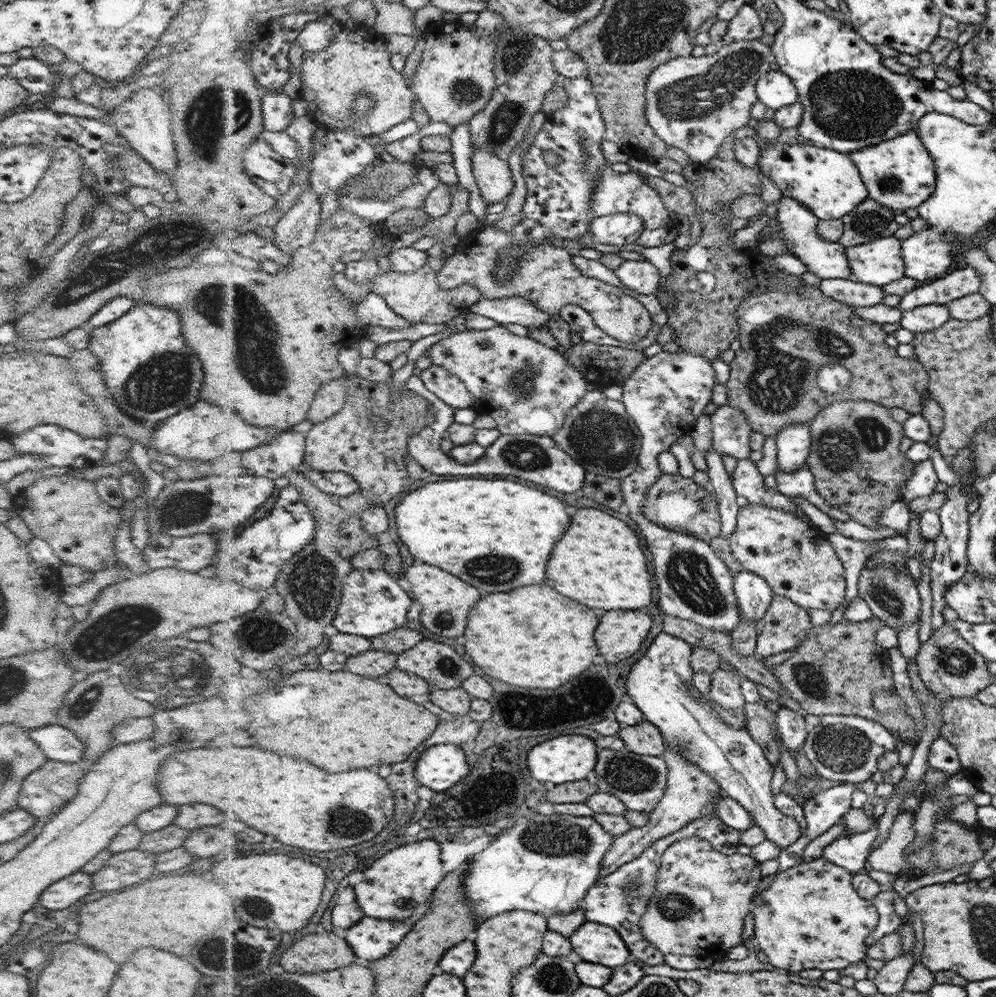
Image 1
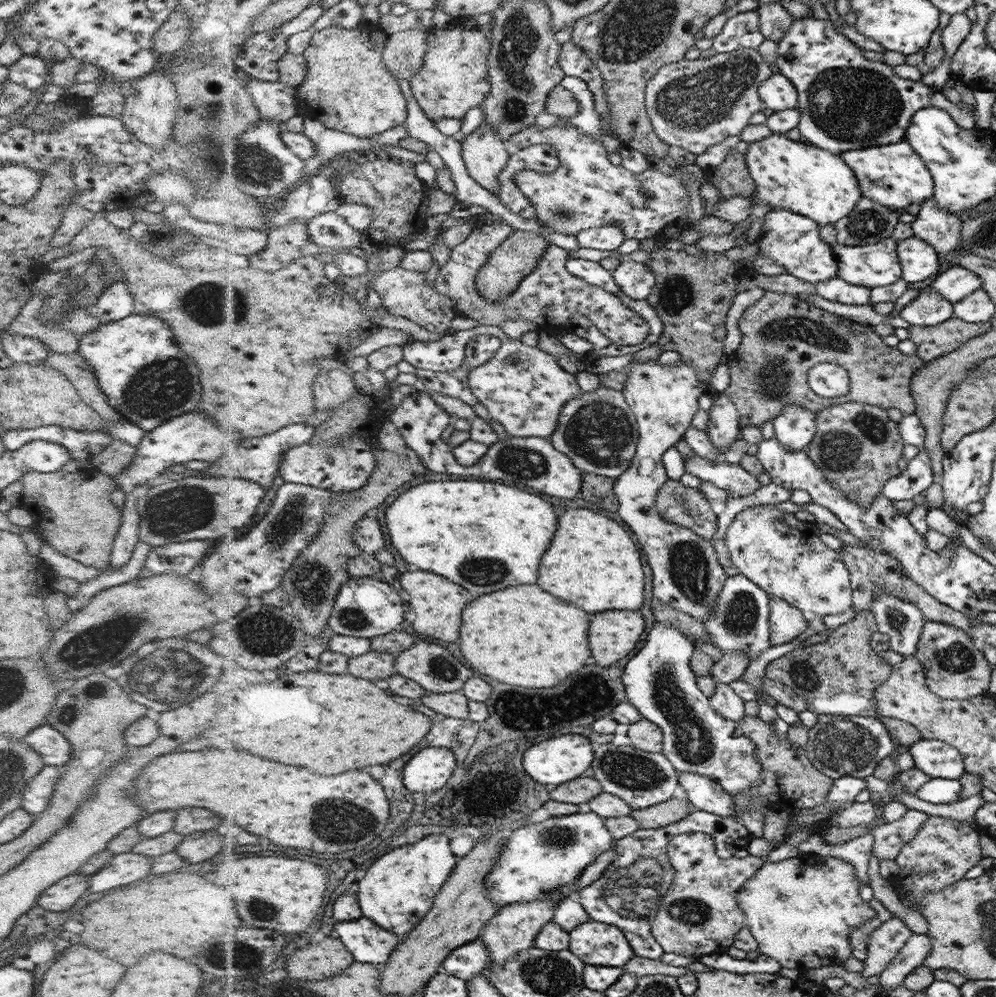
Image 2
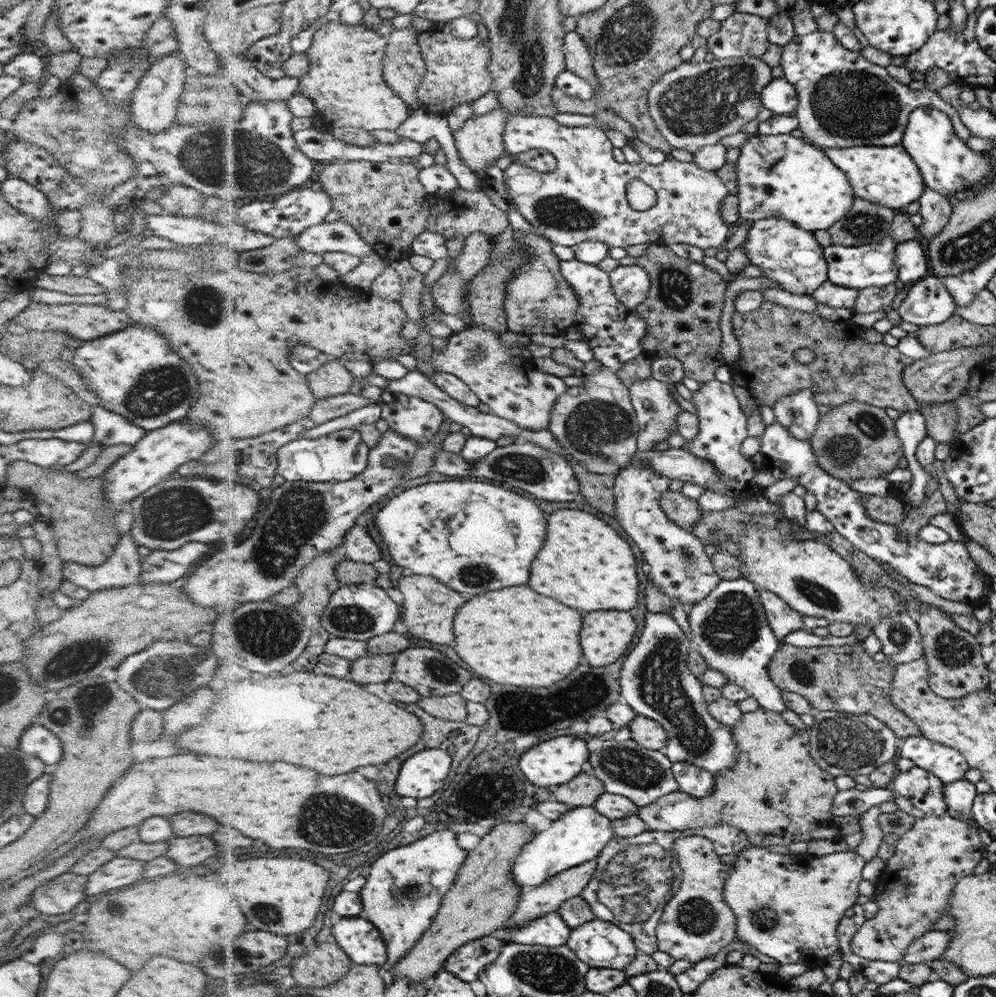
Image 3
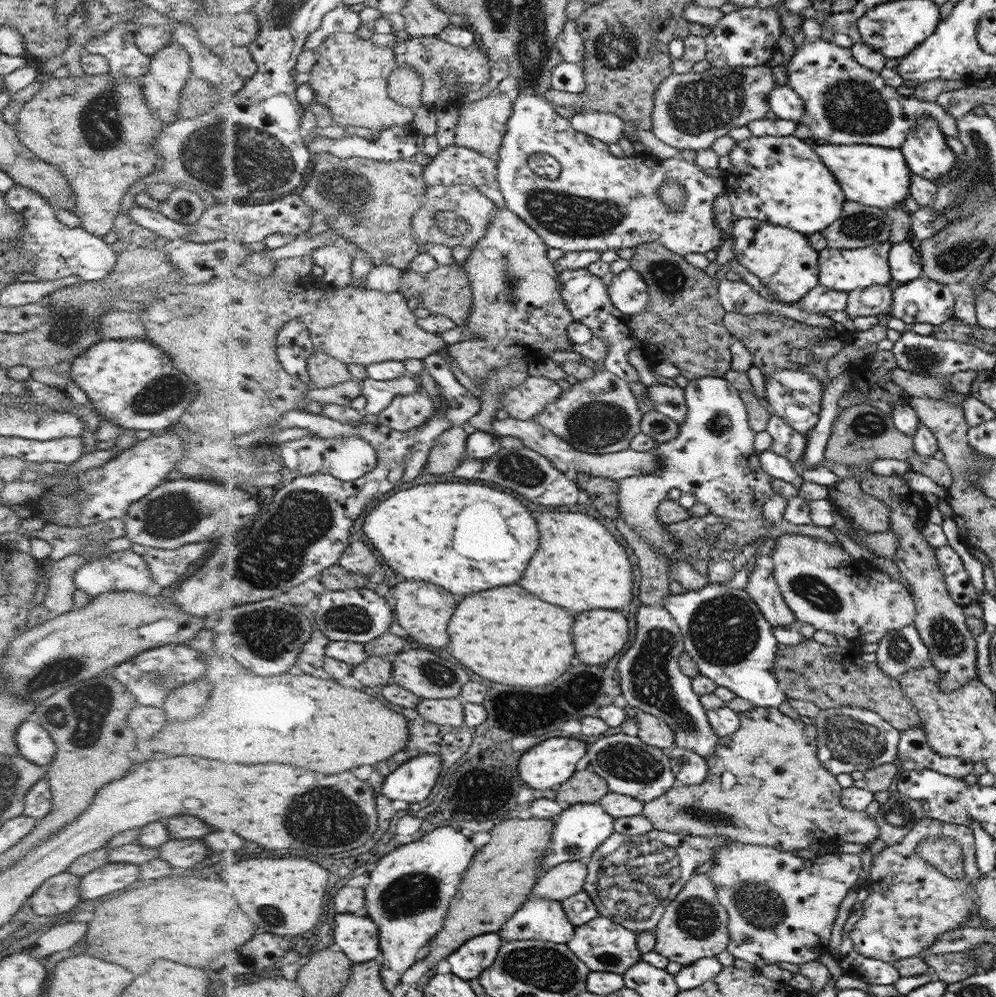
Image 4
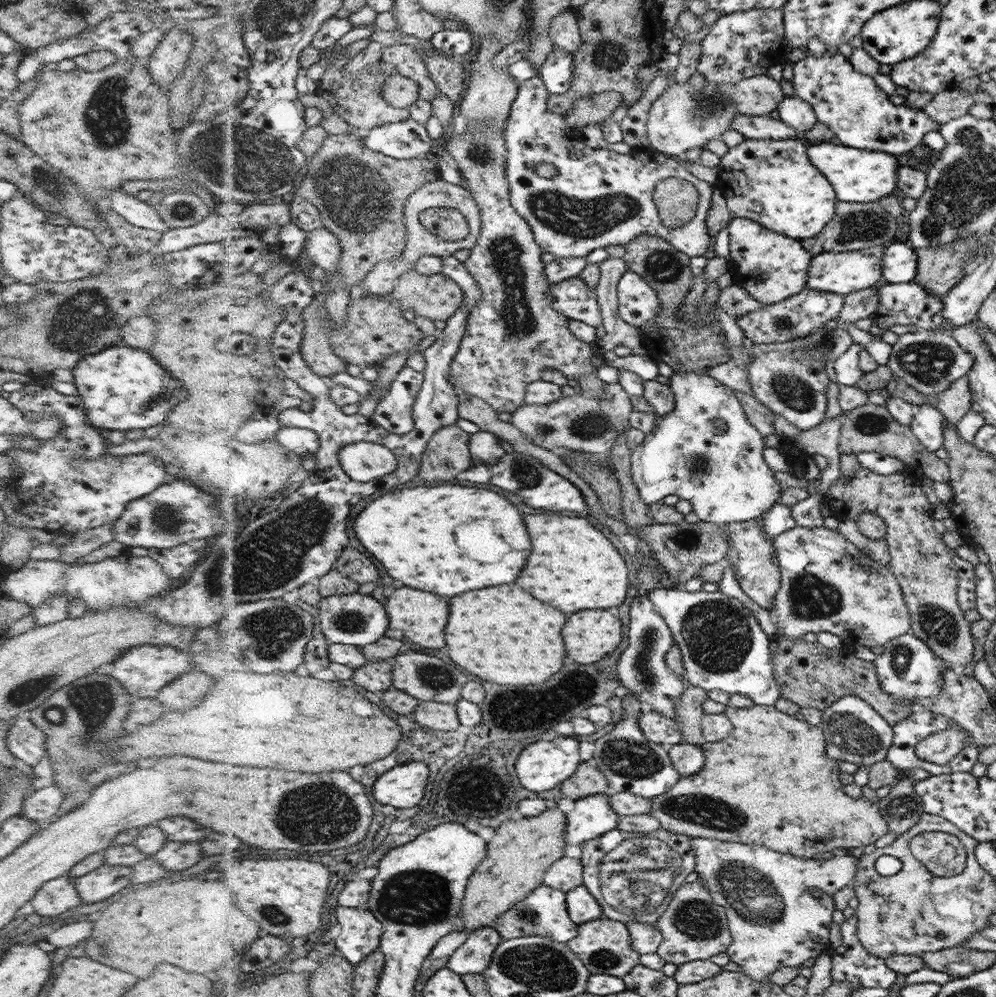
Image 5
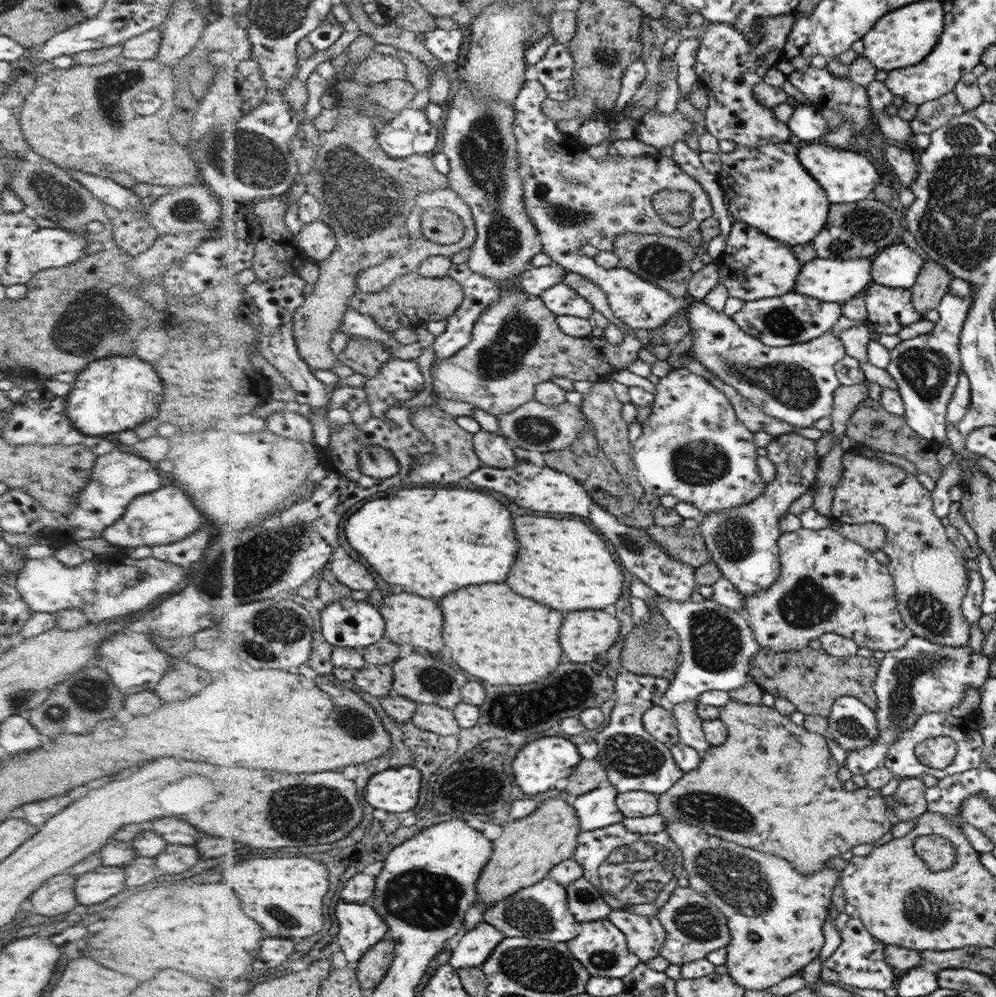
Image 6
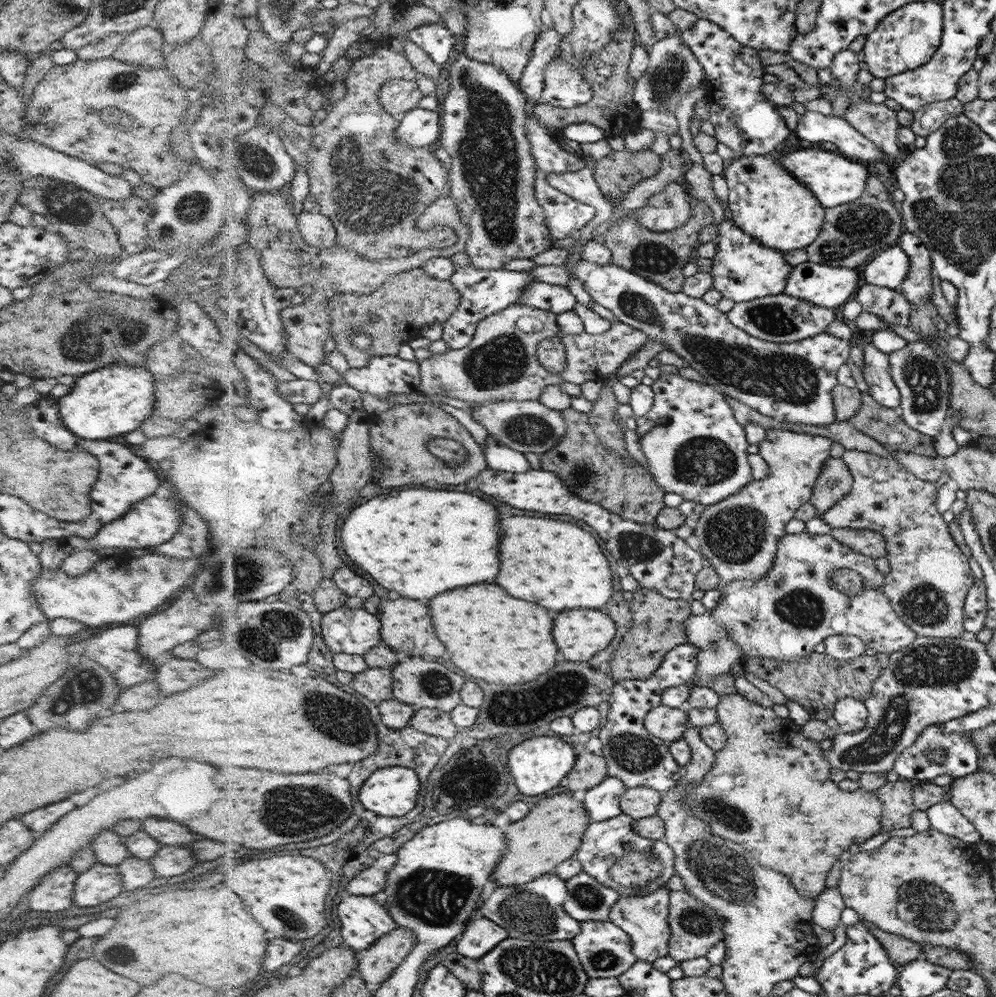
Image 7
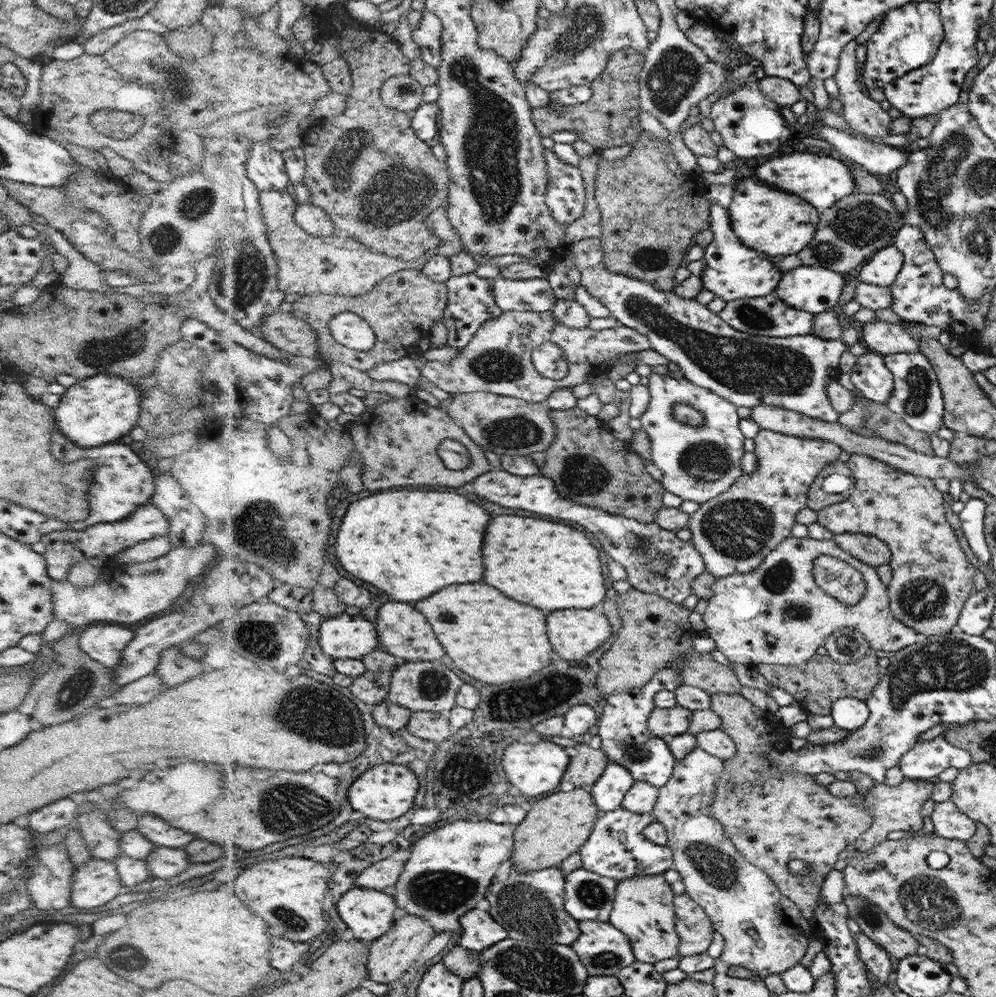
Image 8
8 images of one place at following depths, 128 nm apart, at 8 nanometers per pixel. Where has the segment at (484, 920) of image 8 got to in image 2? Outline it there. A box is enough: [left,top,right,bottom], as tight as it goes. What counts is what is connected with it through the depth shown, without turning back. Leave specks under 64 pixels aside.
[443,938,490,981]

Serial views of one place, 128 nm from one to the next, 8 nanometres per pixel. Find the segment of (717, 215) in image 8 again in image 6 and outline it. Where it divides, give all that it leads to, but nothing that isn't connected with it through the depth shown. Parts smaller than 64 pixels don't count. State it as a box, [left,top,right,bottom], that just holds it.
[716,221,802,301]

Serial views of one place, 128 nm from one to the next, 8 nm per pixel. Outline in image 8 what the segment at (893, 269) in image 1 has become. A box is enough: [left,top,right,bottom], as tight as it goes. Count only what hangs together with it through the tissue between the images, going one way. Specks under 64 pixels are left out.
[774,265,846,314]

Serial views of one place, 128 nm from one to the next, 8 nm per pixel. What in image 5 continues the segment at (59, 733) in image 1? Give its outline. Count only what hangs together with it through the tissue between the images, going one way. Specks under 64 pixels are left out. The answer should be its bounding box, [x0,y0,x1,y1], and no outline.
[6,718,46,768]

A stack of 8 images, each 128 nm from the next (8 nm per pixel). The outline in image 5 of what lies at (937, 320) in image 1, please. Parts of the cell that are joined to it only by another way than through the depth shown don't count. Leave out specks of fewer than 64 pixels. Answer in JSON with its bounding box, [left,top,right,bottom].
[872,282,942,331]

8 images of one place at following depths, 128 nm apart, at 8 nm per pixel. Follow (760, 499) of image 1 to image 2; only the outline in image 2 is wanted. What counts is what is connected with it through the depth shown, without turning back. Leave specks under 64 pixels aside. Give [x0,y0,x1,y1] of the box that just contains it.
[684,454,761,497]

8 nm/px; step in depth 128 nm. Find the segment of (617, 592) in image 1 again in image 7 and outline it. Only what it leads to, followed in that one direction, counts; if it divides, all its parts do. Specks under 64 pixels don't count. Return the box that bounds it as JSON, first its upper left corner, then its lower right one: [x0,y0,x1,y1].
[496,516,614,612]

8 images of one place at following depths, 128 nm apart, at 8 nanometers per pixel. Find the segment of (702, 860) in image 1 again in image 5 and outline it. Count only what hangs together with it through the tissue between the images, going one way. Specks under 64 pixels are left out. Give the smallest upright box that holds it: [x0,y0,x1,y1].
[656,882,732,965]

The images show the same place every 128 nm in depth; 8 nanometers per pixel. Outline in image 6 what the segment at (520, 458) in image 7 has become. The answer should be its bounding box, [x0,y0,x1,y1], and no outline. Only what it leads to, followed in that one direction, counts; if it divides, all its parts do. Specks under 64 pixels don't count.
[474,430,518,469]

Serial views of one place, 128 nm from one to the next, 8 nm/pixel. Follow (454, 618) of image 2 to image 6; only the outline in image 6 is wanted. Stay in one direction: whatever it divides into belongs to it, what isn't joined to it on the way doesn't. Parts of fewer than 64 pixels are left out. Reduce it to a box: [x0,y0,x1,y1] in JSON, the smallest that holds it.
[379,592,446,655]

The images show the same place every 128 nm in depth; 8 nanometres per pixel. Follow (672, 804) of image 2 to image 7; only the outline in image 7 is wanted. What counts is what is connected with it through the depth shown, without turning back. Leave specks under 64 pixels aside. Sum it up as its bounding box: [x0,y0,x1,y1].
[682,693,883,898]

